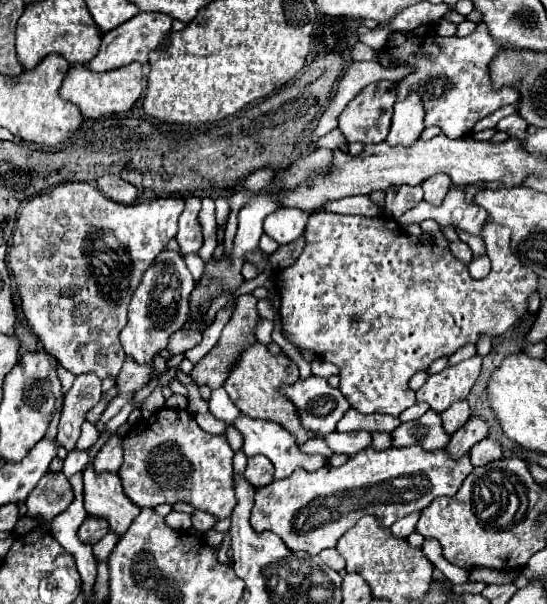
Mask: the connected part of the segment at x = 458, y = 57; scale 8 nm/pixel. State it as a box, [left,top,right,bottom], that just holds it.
[387,24,519,138]

